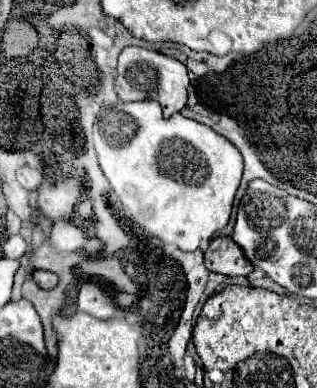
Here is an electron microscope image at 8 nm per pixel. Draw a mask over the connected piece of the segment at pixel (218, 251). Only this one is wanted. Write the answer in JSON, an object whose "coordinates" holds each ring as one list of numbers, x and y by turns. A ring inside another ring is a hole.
{"coordinates":[[214,238,204,254,204,260,210,272,224,276,248,276,254,270,232,238]]}

